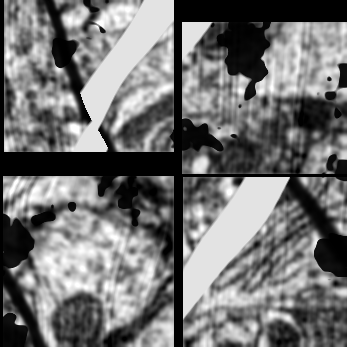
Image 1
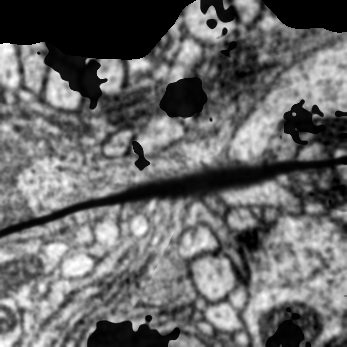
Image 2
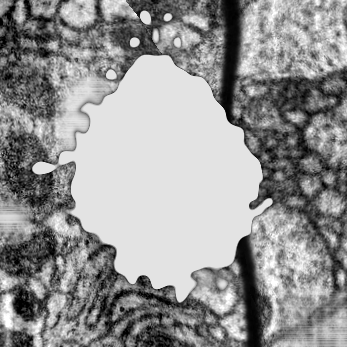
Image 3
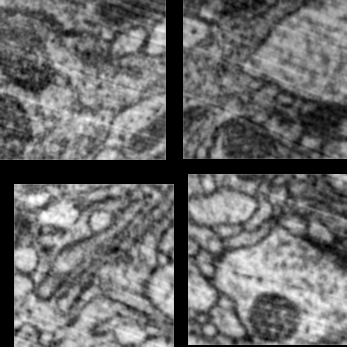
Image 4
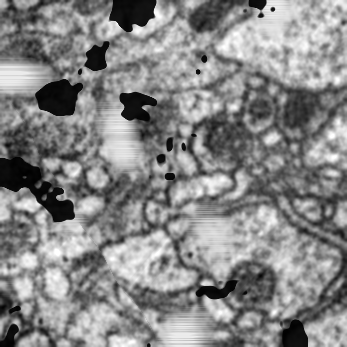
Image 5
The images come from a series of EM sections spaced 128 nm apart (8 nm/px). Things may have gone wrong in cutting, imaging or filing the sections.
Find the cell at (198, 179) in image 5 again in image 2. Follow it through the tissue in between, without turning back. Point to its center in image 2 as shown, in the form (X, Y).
(272, 193)

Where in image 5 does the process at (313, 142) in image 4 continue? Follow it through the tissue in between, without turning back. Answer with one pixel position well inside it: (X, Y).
(272, 138)

